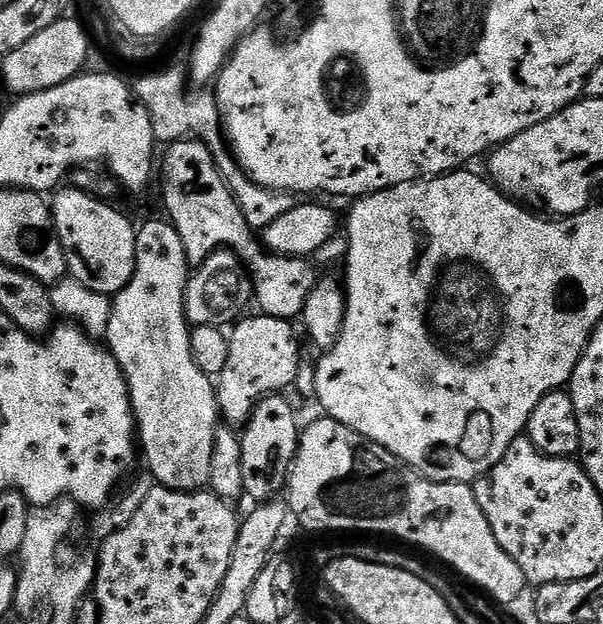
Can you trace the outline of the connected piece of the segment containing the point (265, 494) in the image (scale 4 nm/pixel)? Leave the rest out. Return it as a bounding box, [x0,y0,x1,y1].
[241,395,301,503]

